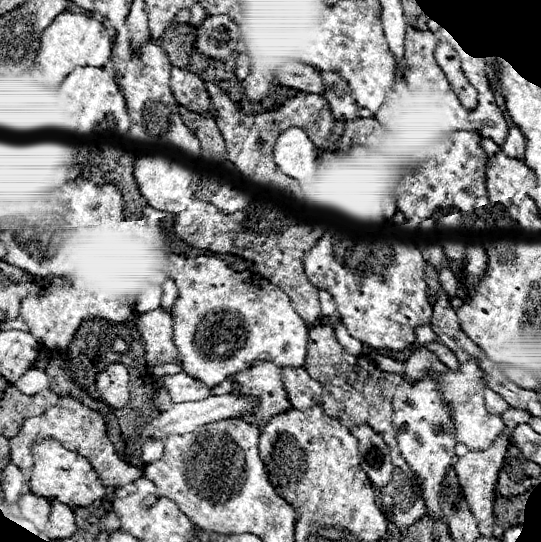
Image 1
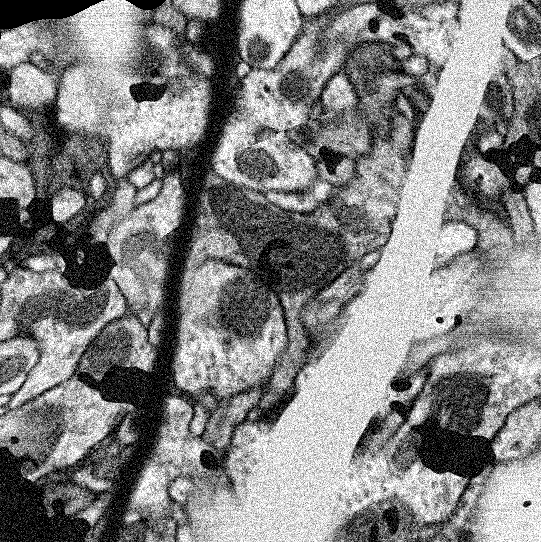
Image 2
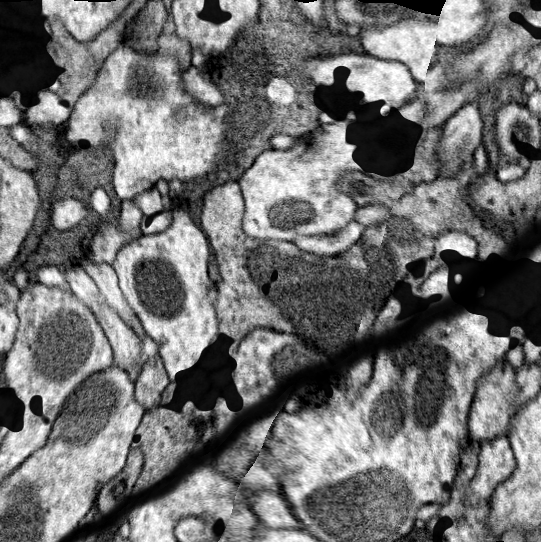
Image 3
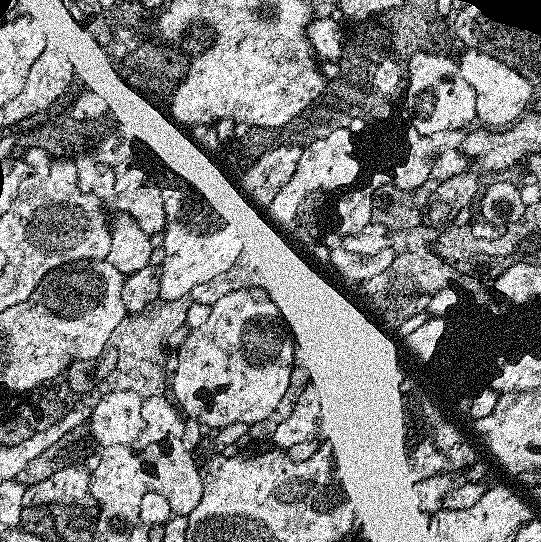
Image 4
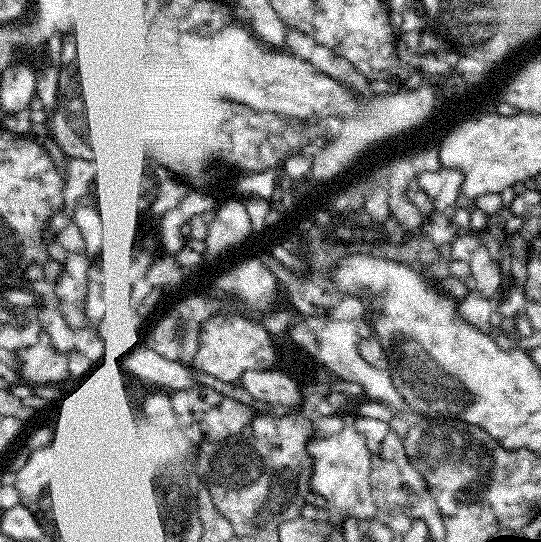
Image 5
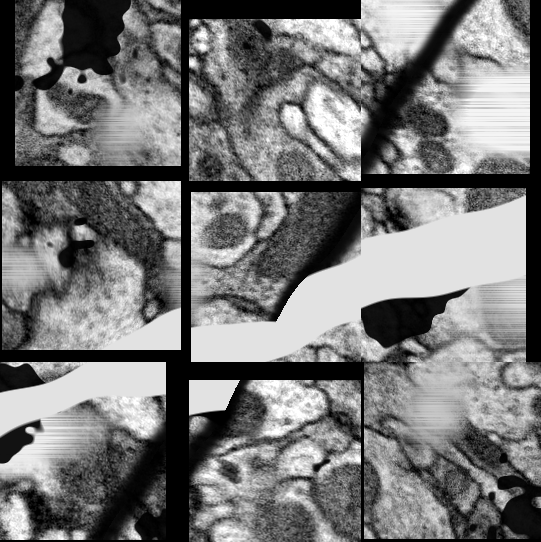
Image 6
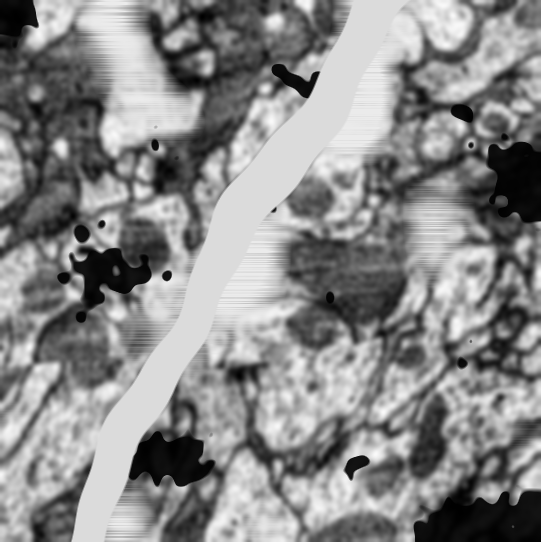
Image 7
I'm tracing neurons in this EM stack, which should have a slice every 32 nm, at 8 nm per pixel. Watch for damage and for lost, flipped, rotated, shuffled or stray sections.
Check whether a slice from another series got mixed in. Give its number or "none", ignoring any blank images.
5

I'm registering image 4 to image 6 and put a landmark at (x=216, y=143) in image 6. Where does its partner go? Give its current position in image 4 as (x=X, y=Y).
(x=403, y=217)

